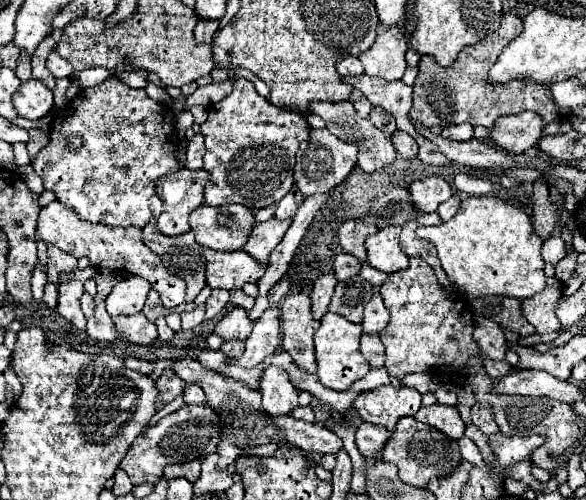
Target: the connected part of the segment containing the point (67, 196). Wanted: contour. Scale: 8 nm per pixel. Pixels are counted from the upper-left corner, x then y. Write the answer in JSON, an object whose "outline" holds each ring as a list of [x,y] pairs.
{"outline":[[[109,76],[105,82],[81,90],[55,116],[49,144],[33,158],[31,164],[43,178],[45,188],[53,190],[57,194],[57,200],[73,208],[81,220],[103,222],[107,226],[143,228],[163,210],[161,200],[155,194],[159,178],[179,170],[173,120],[173,110],[165,104],[153,102],[143,88],[129,88],[119,78]]]}

